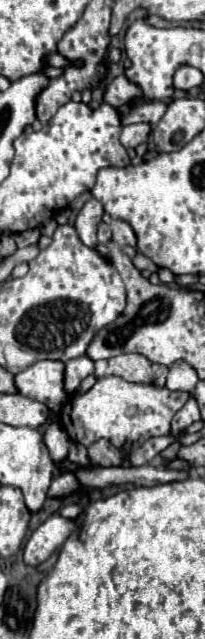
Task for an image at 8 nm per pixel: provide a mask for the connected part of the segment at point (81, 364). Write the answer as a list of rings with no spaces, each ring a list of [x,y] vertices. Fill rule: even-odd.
[[[87,355],[77,357],[77,359],[65,363],[65,389],[67,389],[67,393],[73,393],[79,387],[79,383],[87,375],[93,373],[93,365],[95,363]]]

